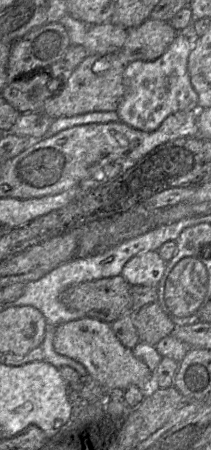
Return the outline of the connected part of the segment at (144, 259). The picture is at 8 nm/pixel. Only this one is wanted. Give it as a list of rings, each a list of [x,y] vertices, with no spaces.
[[[147,251],[132,257],[123,267],[121,275],[130,286],[157,286],[166,262],[157,251]]]

